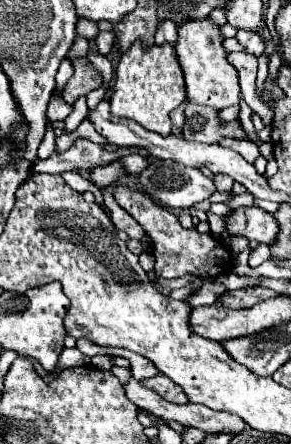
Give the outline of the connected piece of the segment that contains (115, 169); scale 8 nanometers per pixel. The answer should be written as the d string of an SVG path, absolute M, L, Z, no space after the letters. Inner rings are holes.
M115 160L115 162L107 164L107 166L99 166L99 168L95 168L93 174L91 174L93 182L95 182L97 186L101 186L101 188L107 188L109 184L121 180L123 176L127 176L127 170L123 168L123 164L121 164L119 160Z

